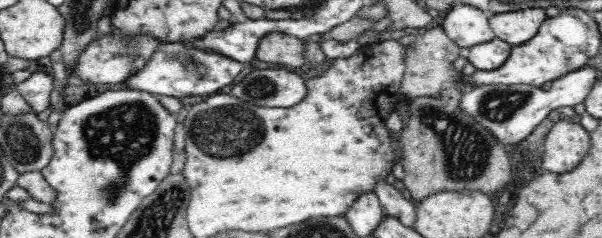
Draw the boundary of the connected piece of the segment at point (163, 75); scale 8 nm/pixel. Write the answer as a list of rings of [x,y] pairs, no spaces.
[[[186,42],[163,43],[145,61],[143,68],[128,76],[122,83],[131,90],[141,90],[152,95],[165,95],[183,98],[214,94],[224,86],[231,84],[243,70],[243,63],[223,54],[195,47],[187,47]]]

